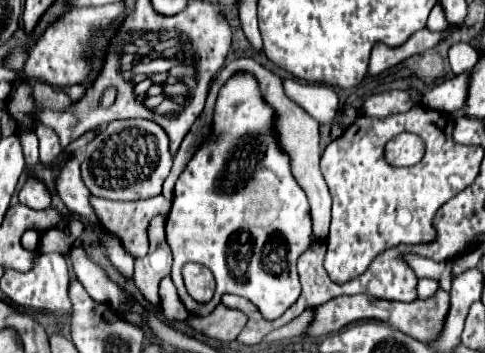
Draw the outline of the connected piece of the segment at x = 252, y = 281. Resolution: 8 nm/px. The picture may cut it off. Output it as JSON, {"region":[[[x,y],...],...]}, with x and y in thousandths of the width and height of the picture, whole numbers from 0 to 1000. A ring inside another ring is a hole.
{"region":[[[493,207],[456,246],[439,354],[443,377],[402,433],[402,445],[390,456],[361,518],[361,558],[344,615],[344,688],[357,711],[353,790],[365,813],[373,858],[398,892],[431,892],[456,858],[456,841],[464,830],[489,830],[513,847],[538,881],[538,892],[559,909],[579,892],[571,881],[588,881],[592,870],[600,870],[621,830],[612,734],[645,688],[637,569],[629,558],[629,541],[600,496],[596,450],[571,411],[563,377],[563,309],[538,280],[534,246],[518,212]],[[390,739],[423,751],[447,796],[443,836],[427,864],[402,858],[377,807],[373,756]]]}

